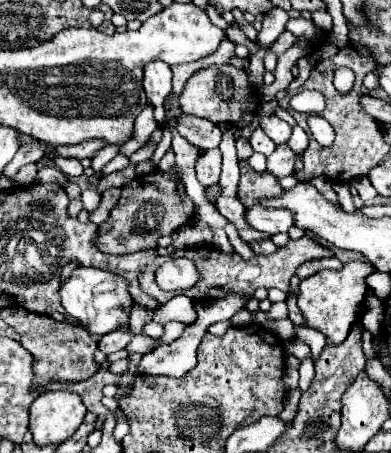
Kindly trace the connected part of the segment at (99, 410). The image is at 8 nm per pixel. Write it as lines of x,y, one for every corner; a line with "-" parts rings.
100,368
100,370
96,372
96,376
84,380
84,382
76,382
76,384
60,384
60,382
52,382
52,384
48,384
46,388
42,388
40,392
44,392
44,390
54,390
54,388
74,390
76,394
82,396
86,408
88,408
90,412
98,414
96,428
100,428
100,422
104,422
106,416
108,416
108,408
104,408
102,402
100,402
100,400
102,400
102,388
104,388
106,384
116,384
118,380
120,380
120,376
114,376
114,374
110,374
108,370

